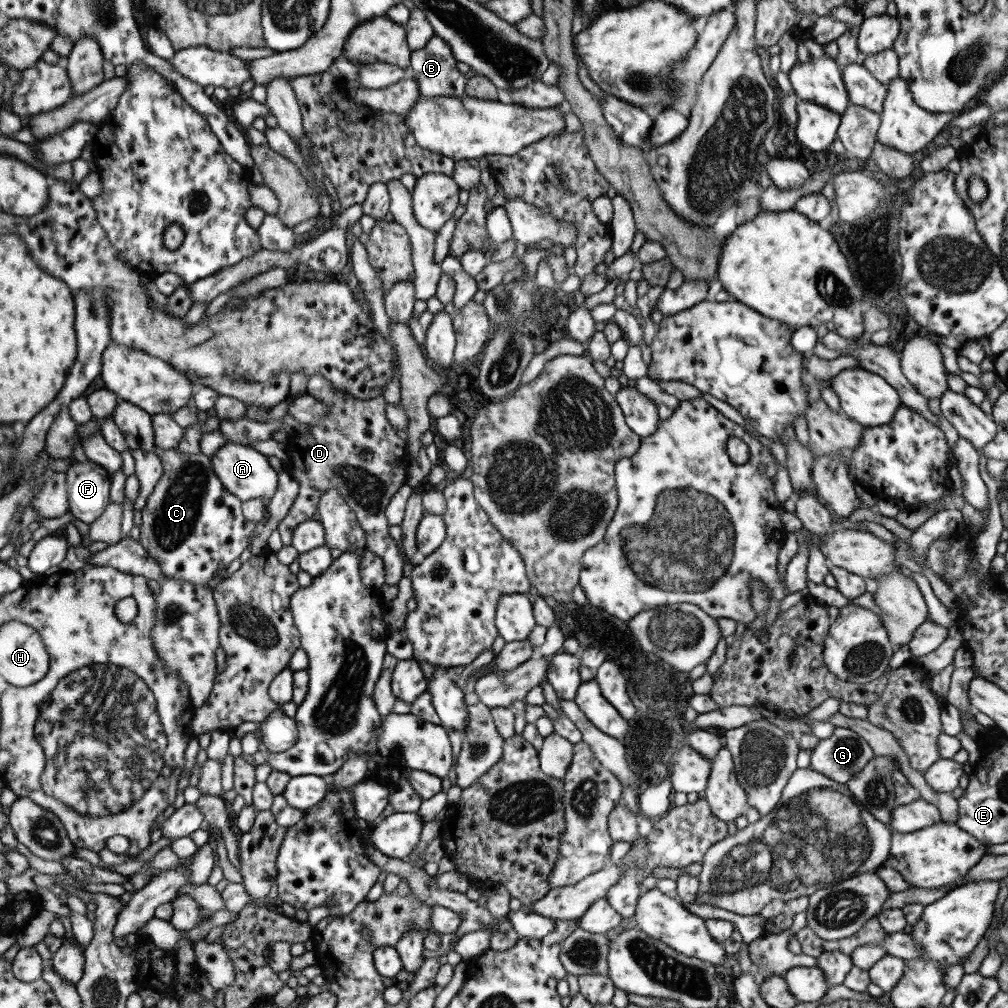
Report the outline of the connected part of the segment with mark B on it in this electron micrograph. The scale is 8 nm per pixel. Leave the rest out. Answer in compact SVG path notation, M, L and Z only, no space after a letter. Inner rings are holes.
M435 34L421 49L411 52L408 68L418 95L461 99L466 79L455 63L449 46Z

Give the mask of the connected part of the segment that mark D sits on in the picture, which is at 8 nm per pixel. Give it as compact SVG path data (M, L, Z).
M320 374L308 377L305 393L328 406L328 413L308 425L306 431L289 436L288 462L285 471L297 482L297 495L289 512L277 524L282 546L289 546L297 524L316 518L317 503L326 490L334 488L355 513L365 536L365 549L373 552L383 564L383 584L397 585L403 574L404 559L399 542L391 539L385 519L385 506L397 489L406 482L404 440L395 435L385 414L381 395L359 400L332 388Z

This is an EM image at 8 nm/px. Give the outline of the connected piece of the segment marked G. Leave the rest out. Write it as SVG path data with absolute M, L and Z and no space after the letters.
M834 727L830 737L814 746L807 768L823 774L829 780L846 783L875 754L858 734Z

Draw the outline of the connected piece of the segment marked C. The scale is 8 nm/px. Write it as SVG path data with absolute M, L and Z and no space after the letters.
M155 446L153 452L162 462L162 473L155 483L151 494L147 497L141 509L141 525L139 540L141 547L149 557L157 561L161 575L177 578L191 585L205 585L217 570L228 568L228 565L247 548L249 537L257 524L248 523L241 514L241 501L234 494L228 493L213 472L210 457L199 452L197 454L182 454L168 448L162 450Z

